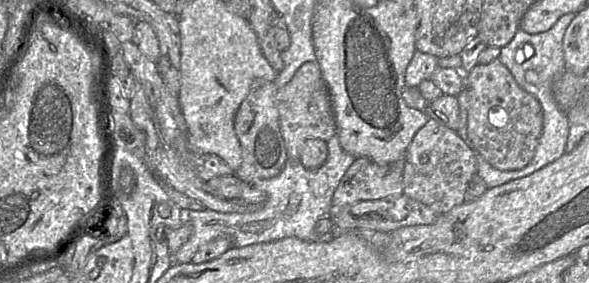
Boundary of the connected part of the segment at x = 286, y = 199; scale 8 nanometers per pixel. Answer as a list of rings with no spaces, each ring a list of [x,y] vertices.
[[[336,136],[326,143],[328,157],[319,168],[308,169],[300,160],[288,158],[278,176],[251,181],[268,195],[268,199],[257,208],[241,213],[222,213],[208,208],[202,211],[185,211],[185,220],[192,224],[193,232],[187,242],[172,256],[173,263],[191,263],[194,254],[203,245],[220,237],[229,238],[235,248],[269,243],[287,237],[318,242],[332,240],[337,234],[329,232],[318,235],[315,232],[315,225],[321,218],[328,217],[333,194],[356,157],[343,150]]]

